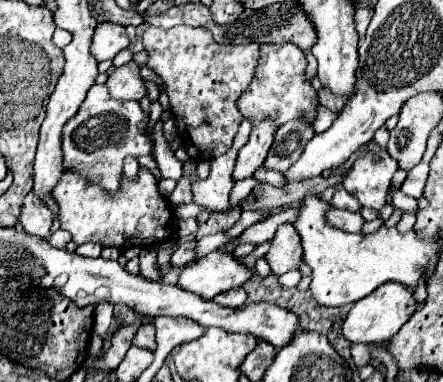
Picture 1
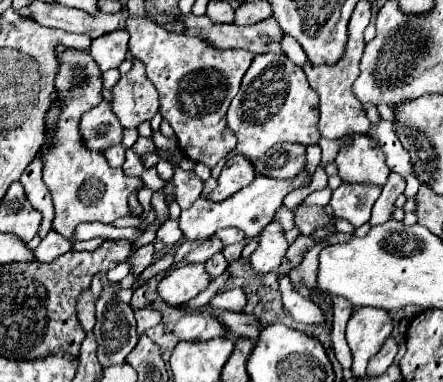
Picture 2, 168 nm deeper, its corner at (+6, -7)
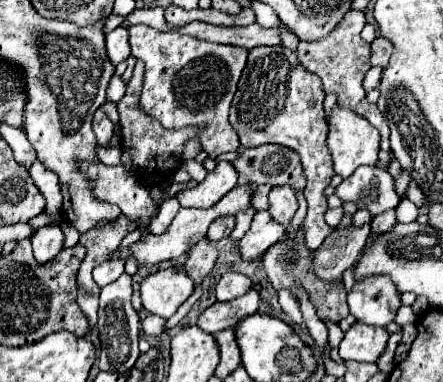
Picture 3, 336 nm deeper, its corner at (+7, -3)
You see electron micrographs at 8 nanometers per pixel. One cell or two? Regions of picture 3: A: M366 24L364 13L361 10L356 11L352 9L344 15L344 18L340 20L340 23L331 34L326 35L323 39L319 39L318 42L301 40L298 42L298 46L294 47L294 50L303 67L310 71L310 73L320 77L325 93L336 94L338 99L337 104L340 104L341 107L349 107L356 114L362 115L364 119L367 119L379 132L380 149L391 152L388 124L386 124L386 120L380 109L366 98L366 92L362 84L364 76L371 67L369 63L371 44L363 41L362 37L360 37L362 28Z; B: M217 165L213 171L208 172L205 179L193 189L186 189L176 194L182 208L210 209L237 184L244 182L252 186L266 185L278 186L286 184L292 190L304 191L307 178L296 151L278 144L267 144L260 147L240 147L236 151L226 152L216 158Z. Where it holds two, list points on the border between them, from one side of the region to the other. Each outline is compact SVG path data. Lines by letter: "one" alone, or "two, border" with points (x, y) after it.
A: one
B: two, border (217, 162), (219, 160), (226, 160), (236, 171), (240, 179)

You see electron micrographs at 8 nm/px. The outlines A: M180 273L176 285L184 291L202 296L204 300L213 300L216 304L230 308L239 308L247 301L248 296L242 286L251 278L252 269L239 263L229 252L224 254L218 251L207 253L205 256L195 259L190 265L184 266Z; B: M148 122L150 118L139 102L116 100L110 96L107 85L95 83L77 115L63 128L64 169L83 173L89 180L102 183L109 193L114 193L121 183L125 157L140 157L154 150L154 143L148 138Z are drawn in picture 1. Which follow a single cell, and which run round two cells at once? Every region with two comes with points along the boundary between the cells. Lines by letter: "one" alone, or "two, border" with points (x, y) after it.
A: two, border (241, 287), (232, 287), (220, 291), (212, 299)
B: one

